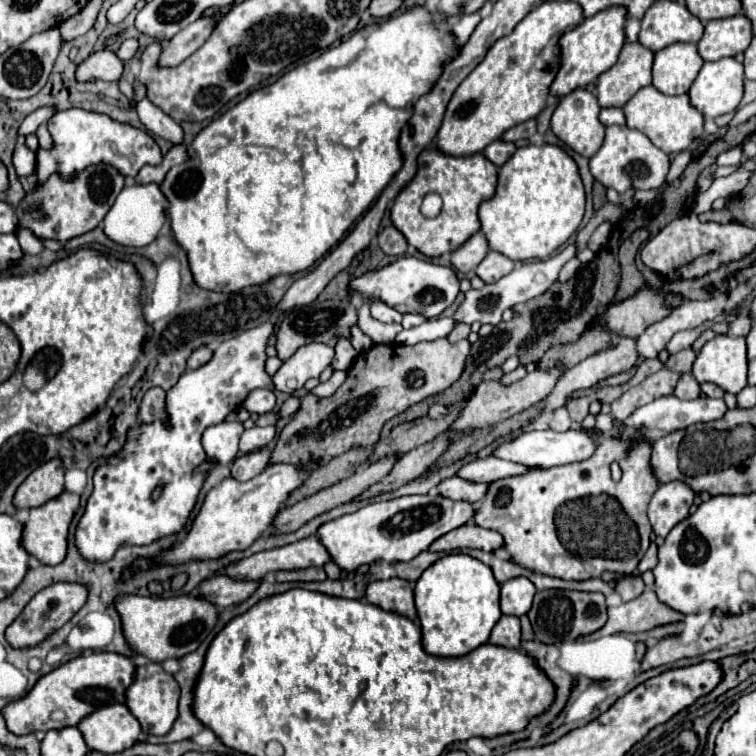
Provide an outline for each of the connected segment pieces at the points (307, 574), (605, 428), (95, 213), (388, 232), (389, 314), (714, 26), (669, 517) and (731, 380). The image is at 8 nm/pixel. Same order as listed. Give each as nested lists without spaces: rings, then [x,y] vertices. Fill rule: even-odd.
[[[305,568],[305,570],[283,570],[275,574],[277,582],[311,582],[311,580],[325,580],[323,568]]]
[[[599,414],[597,416],[597,424],[595,424],[601,432],[605,434],[611,434],[615,430],[615,418],[611,414]]]
[[[107,164],[89,166],[83,172],[77,172],[69,182],[63,182],[57,174],[53,174],[45,184],[39,184],[15,206],[15,216],[19,226],[29,228],[37,238],[71,240],[99,226],[109,212],[111,202],[121,192],[123,180],[125,178]]]
[[[387,226],[379,232],[377,236],[379,240],[379,246],[385,254],[391,254],[391,256],[403,256],[407,252],[407,240],[405,236],[395,228],[395,226]]]
[[[379,300],[371,304],[371,316],[373,316],[375,320],[379,320],[379,322],[401,322],[401,318],[403,318],[397,310],[389,308],[387,304],[383,304],[383,302],[379,302]]]
[[[737,14],[731,18],[707,22],[705,32],[697,42],[697,50],[703,60],[713,62],[725,56],[737,56],[739,52],[745,52],[751,40],[751,22],[743,14]]]
[[[679,480],[661,484],[649,502],[649,520],[653,532],[667,536],[669,530],[689,516],[695,492]]]
[[[729,334],[713,336],[697,352],[691,374],[699,384],[713,382],[725,392],[737,394],[747,386],[745,338],[735,338]]]

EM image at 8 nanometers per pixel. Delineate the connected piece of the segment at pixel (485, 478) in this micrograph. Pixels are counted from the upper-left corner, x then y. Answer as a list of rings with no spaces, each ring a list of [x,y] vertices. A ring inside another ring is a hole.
[[[495,456],[489,458],[477,458],[465,466],[461,466],[457,470],[455,476],[469,480],[469,482],[491,482],[491,480],[499,480],[499,478],[507,478],[507,476],[515,476],[515,474],[525,474],[529,468],[509,462],[509,460],[501,460]]]

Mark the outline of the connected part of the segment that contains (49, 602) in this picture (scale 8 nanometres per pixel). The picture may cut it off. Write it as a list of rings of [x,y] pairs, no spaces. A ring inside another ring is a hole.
[[[61,582],[61,584],[51,584],[45,590],[41,590],[39,594],[33,596],[33,600],[25,606],[25,610],[21,612],[21,616],[17,616],[17,620],[7,628],[5,638],[13,648],[25,648],[25,646],[35,646],[41,640],[45,640],[53,630],[61,628],[65,622],[69,622],[73,618],[73,614],[85,604],[87,600],[87,588],[81,584],[69,584],[69,582]]]

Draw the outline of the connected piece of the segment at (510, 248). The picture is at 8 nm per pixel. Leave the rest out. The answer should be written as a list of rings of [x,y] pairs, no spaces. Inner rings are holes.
[[[523,146],[499,168],[499,184],[493,198],[479,204],[481,232],[487,238],[491,250],[501,252],[511,260],[543,260],[563,246],[569,236],[579,228],[585,212],[585,190],[577,170],[577,164],[559,146]]]

